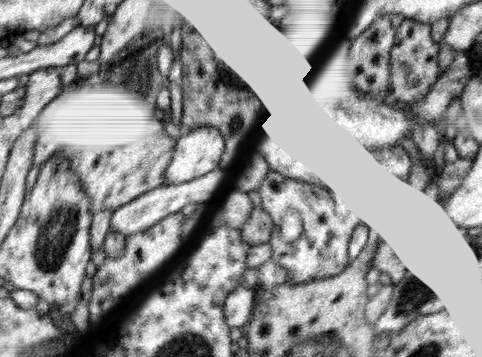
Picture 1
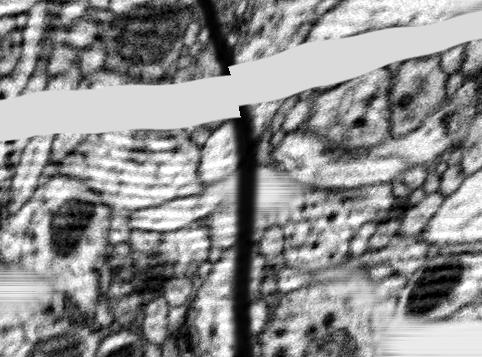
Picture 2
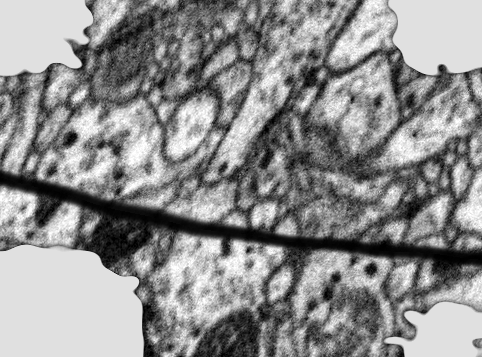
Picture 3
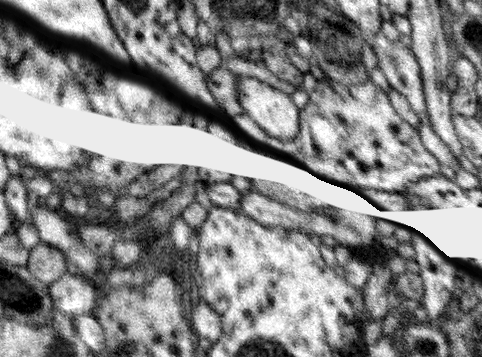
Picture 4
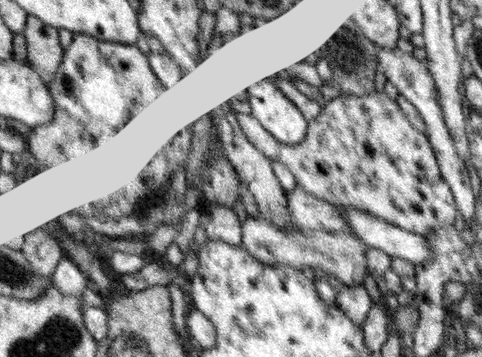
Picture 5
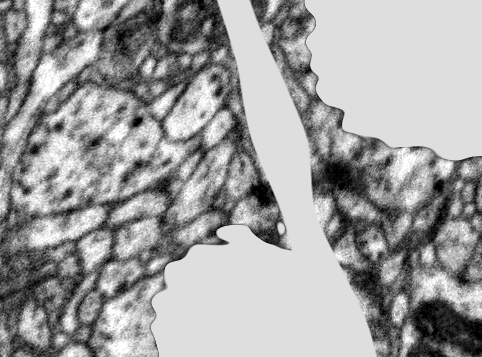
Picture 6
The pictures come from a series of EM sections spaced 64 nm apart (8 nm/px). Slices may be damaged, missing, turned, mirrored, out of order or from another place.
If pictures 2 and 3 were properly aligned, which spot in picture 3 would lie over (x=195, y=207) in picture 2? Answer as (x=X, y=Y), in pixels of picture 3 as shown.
(x=159, y=198)

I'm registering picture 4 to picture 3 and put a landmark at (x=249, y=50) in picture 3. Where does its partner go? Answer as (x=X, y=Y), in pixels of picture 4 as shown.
(x=206, y=60)

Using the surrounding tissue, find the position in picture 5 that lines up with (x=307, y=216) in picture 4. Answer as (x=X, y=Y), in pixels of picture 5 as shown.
(x=301, y=244)

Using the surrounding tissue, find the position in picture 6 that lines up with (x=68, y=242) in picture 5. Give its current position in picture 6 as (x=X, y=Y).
(x=425, y=228)

